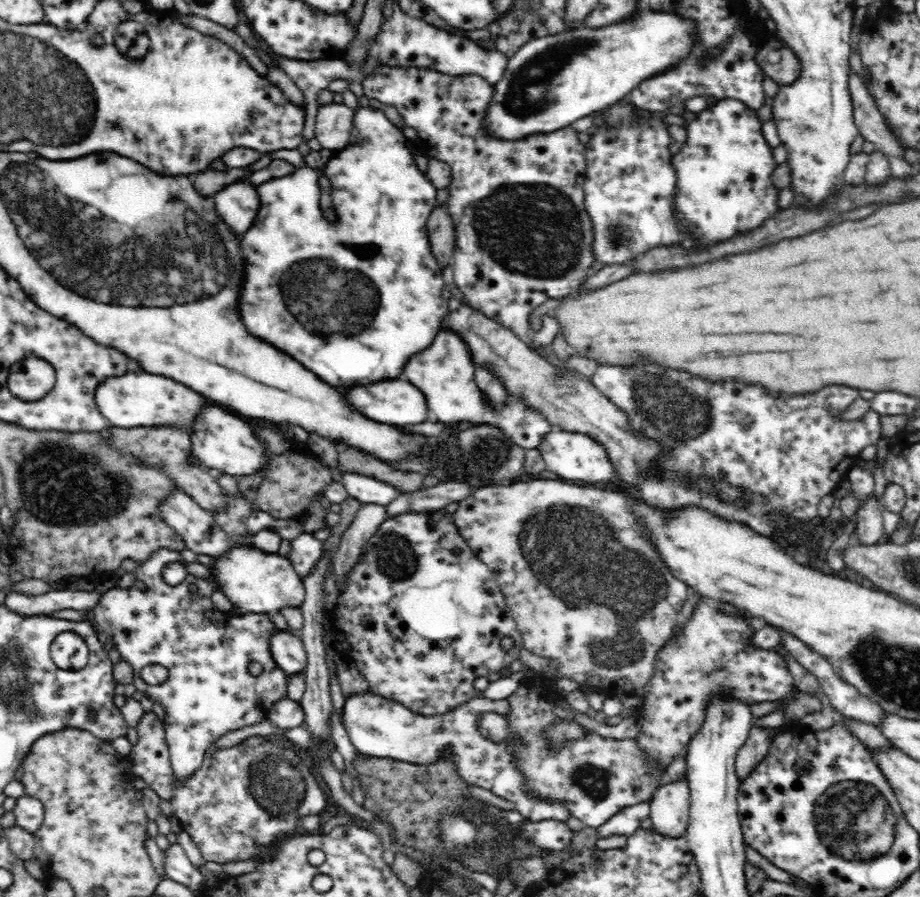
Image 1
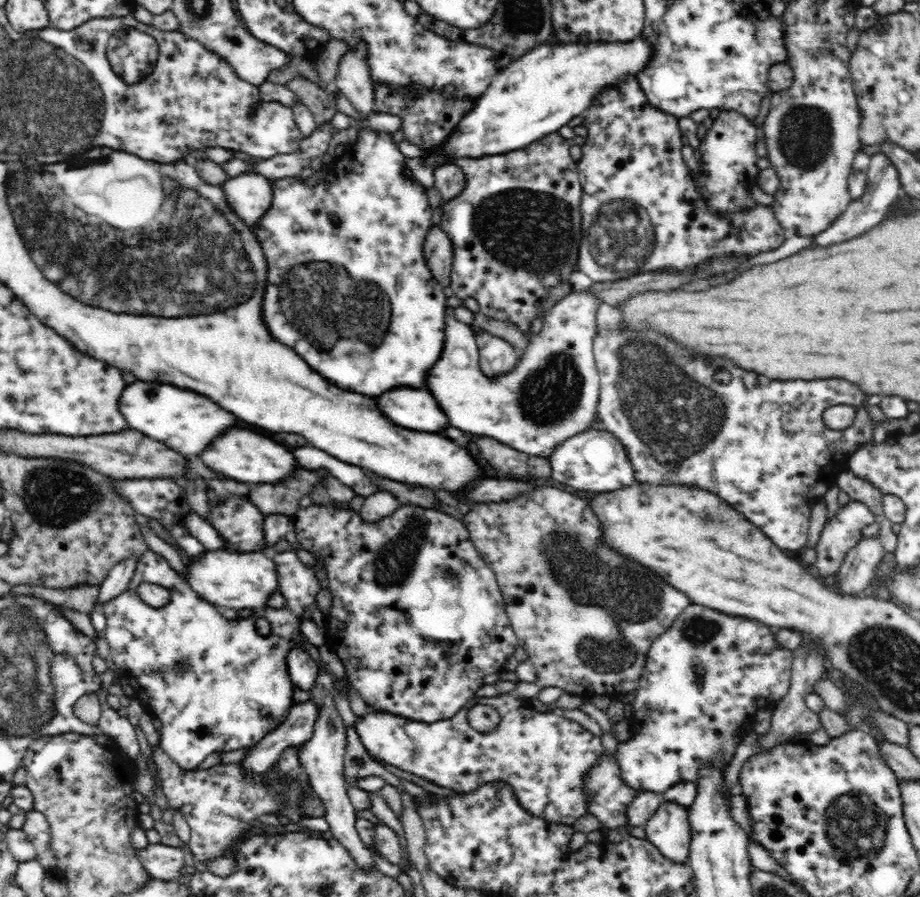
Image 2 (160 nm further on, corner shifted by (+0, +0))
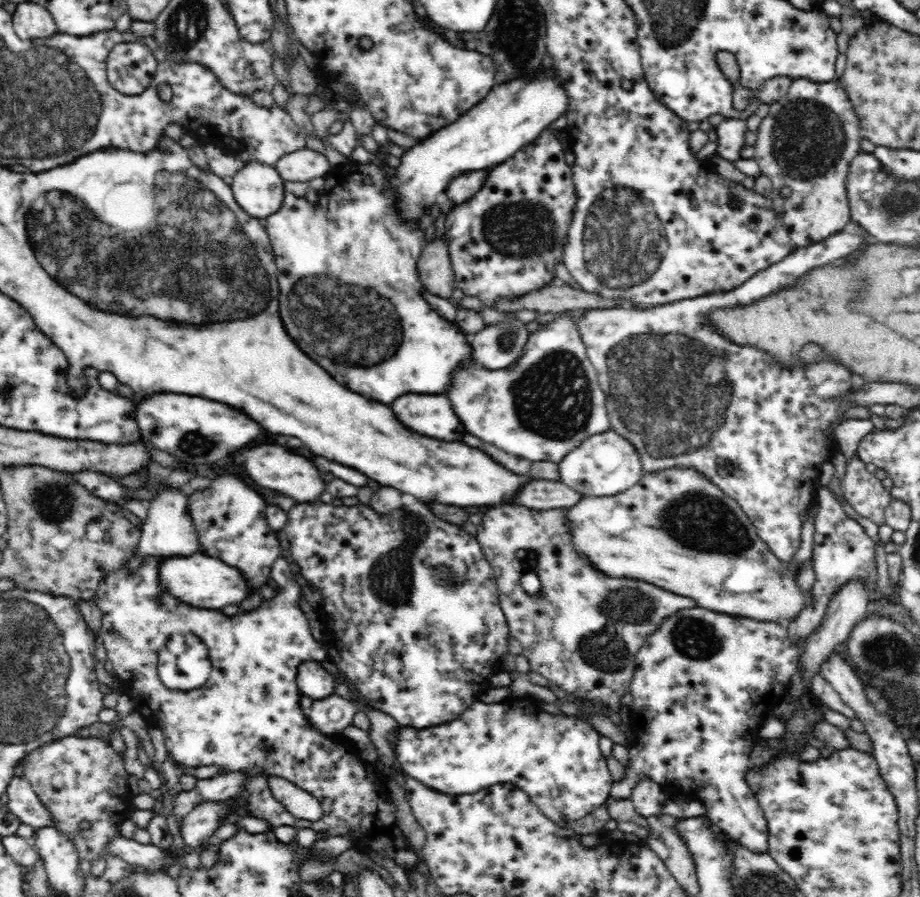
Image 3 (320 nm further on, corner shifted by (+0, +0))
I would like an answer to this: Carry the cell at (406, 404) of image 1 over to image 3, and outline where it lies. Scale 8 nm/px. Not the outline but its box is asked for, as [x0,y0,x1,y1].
[392,394,464,442]

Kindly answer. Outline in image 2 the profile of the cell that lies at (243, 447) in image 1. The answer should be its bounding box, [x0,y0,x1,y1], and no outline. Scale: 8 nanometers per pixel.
[199,426,298,486]

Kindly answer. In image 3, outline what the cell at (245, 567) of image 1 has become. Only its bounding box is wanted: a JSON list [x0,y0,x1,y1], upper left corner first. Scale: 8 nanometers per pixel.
[158,552,250,608]

